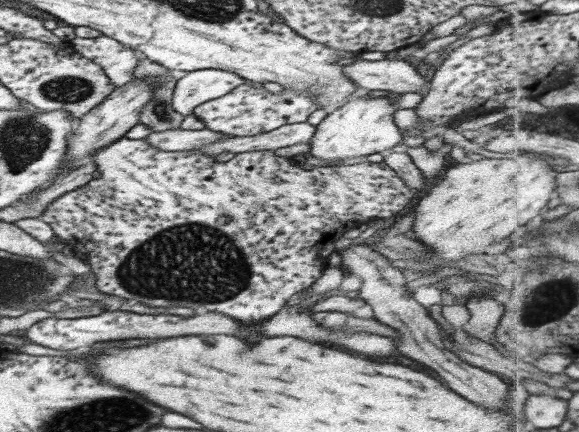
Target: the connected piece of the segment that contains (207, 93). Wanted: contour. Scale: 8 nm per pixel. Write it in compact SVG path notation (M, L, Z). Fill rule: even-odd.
M197 69L189 71L175 81L171 93L172 109L180 115L190 115L193 109L216 97L226 95L240 84L247 83L254 88L262 88L261 83L244 81L235 73L221 69Z

